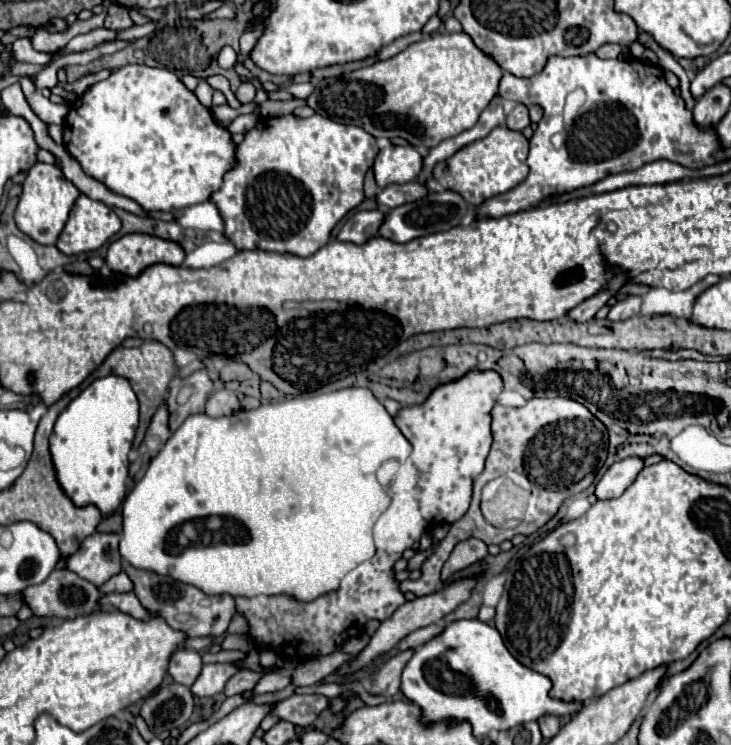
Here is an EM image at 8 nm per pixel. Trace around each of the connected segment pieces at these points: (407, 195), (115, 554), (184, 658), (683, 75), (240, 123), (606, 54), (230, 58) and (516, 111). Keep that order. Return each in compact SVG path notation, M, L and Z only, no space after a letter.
M413 180L409 184L389 184L389 188L383 188L377 194L377 202L381 208L397 208L401 204L419 200L421 196L427 196L429 192L431 190L417 180Z
M95 532L81 542L81 548L69 556L67 570L101 586L121 570L121 556L117 550L119 534Z
M177 648L169 658L169 674L175 682L191 686L201 672L201 656L195 650Z
M651 44L651 50L657 54L657 58L659 58L659 66L663 68L663 70L671 70L673 74L677 74L679 76L679 80L681 80L681 96L685 98L685 102L687 102L687 108L693 108L695 106L695 100L693 100L693 96L691 96L691 92L689 92L689 76L687 76L687 72L683 70L683 66L677 62L677 58L671 54L671 52L667 52L667 50L663 50L659 44Z
M245 114L245 116L239 116L239 118L235 118L229 126L227 126L227 130L231 132L231 134L235 134L235 132L247 132L249 128L253 128L255 126L255 122L257 122L257 118L253 116L253 114Z
M603 44L595 54L599 58L619 58L623 54L623 46L619 46L619 44Z
M231 46L221 48L221 56L217 56L217 64L221 68L231 68L235 64L235 60L237 60L237 54L235 54L235 50Z
M517 104L509 114L507 114L507 122L505 122L511 130L523 130L525 126L529 126L529 112L527 106Z

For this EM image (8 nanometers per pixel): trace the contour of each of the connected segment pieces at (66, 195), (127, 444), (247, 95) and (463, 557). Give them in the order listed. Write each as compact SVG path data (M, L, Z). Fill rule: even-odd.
M41 162L33 164L23 182L23 192L19 196L19 204L15 210L17 228L39 244L55 244L69 218L69 212L77 196L79 196L79 190L73 186L73 182L65 178L65 174L57 166L41 164Z
M113 374L91 382L89 388L85 392L81 392L59 414L53 434L49 438L49 444L51 444L51 452L53 452L53 466L55 466L57 482L59 482L61 490L65 492L65 496L69 496L69 500L75 506L85 508L85 506L93 504L101 510L101 514L111 514L121 506L125 492L127 492L125 480L127 480L127 466L129 466L129 450L133 448L137 424L139 424L137 396L135 396L129 380L125 380L123 376L113 376Z
M243 82L243 84L239 86L239 90L235 92L235 96L237 96L237 100L239 100L241 104L253 102L253 100L255 100L255 86L253 86L251 82Z
M469 538L469 540L457 544L441 570L441 580L447 580L451 574L455 574L475 562L481 562L485 556L487 556L487 544L483 540Z

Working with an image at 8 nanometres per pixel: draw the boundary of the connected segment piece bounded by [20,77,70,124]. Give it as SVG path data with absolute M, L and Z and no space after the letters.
M28 77L20 79L23 93L32 110L47 123L63 124L69 113L69 108L63 104L54 104L36 89Z

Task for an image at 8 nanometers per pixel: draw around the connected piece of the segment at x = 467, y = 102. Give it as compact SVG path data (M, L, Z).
M433 32L421 42L407 46L403 52L389 60L377 60L371 66L349 72L337 78L323 78L313 82L315 90L305 100L309 108L317 114L337 120L341 124L351 124L365 128L375 138L405 138L415 148L435 148L441 140L453 138L463 130L469 130L479 120L479 114L487 108L491 98L497 94L497 86L503 70L497 62L485 56L465 32L439 34Z

